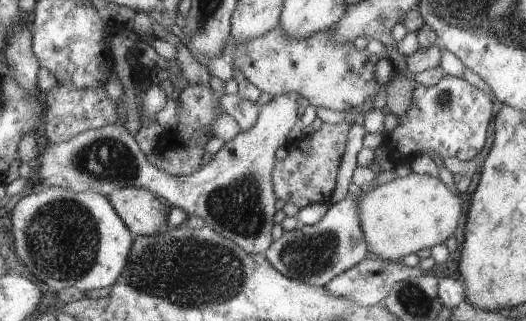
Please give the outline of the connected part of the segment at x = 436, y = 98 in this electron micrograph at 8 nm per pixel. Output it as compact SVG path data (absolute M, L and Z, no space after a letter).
M444 75L433 87L419 85L411 110L401 119L382 145L388 150L392 161L401 166L408 164L425 151L435 151L442 158L451 157L460 161L472 161L487 145L489 125L500 109L493 105L493 95L477 88L464 78Z

